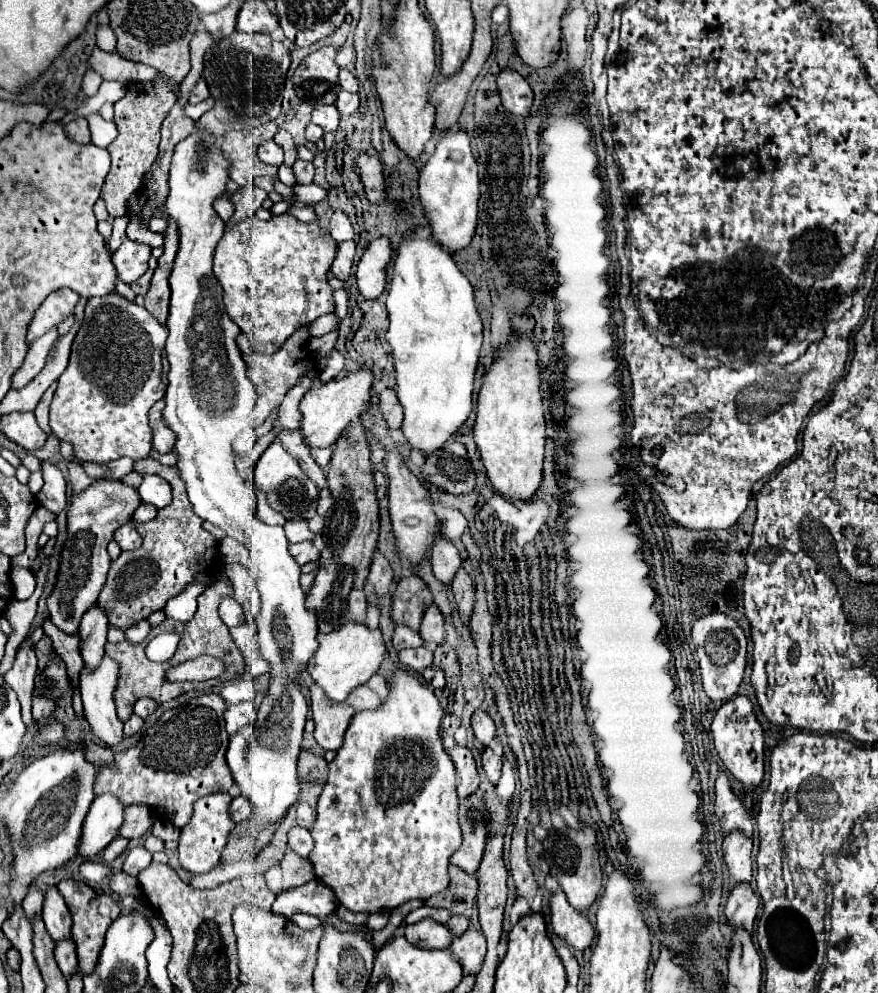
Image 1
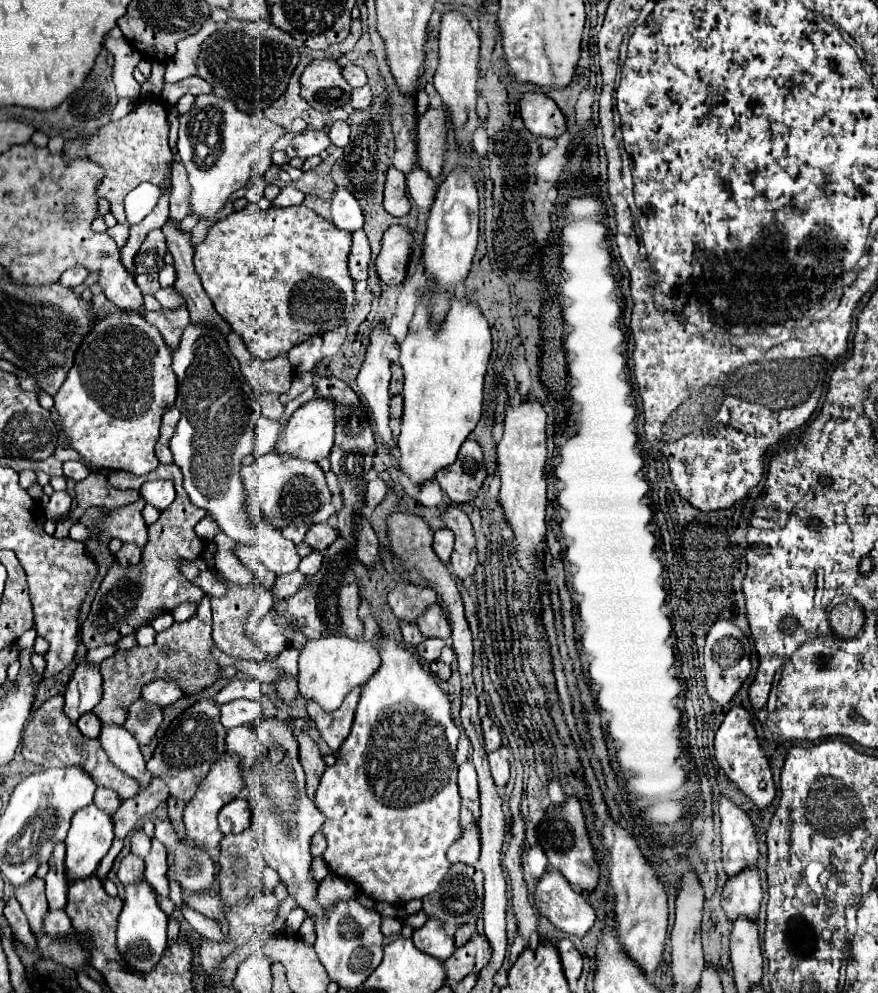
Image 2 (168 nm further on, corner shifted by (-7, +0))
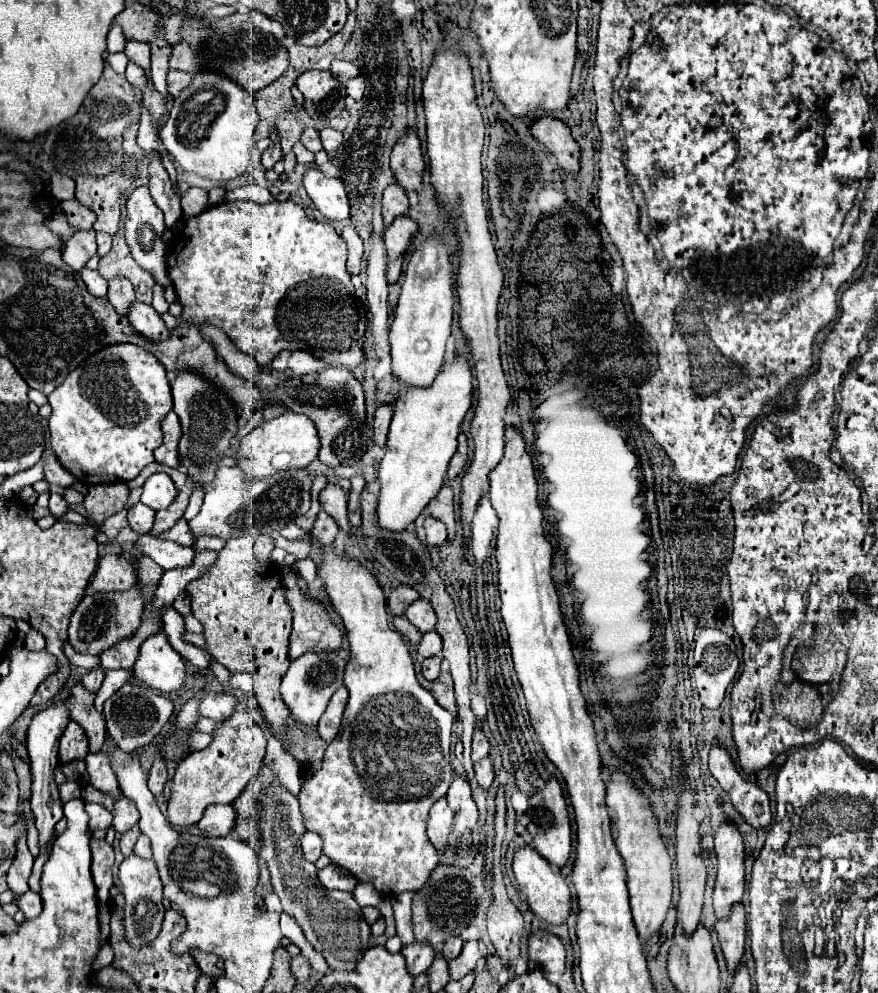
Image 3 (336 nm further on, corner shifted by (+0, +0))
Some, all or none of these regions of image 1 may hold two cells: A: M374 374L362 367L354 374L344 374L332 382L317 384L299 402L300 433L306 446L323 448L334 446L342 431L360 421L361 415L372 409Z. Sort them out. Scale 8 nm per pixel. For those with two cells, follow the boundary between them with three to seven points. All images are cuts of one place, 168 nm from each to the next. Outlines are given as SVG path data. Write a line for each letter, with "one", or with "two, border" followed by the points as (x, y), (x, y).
A: one

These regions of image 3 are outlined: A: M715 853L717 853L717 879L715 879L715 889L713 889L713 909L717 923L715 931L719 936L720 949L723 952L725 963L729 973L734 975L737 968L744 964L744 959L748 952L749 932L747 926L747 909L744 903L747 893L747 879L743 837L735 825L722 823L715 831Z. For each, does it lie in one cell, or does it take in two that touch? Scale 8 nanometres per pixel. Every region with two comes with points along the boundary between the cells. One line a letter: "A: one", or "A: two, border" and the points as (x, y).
A: two, border (743, 903), (737, 903), (727, 916), (717, 920)

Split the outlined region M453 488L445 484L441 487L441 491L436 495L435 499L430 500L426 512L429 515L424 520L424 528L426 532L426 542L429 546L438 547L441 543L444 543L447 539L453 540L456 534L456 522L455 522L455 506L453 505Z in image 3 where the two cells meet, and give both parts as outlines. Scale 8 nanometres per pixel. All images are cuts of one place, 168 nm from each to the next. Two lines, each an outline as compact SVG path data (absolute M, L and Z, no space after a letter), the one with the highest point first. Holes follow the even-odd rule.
M445 484L435 499L430 500L426 512L434 519L440 519L447 527L448 539L453 540L456 534L455 506L453 505L453 488Z
M428 516L424 522L426 542L429 546L438 547L448 539L447 527L440 519Z

